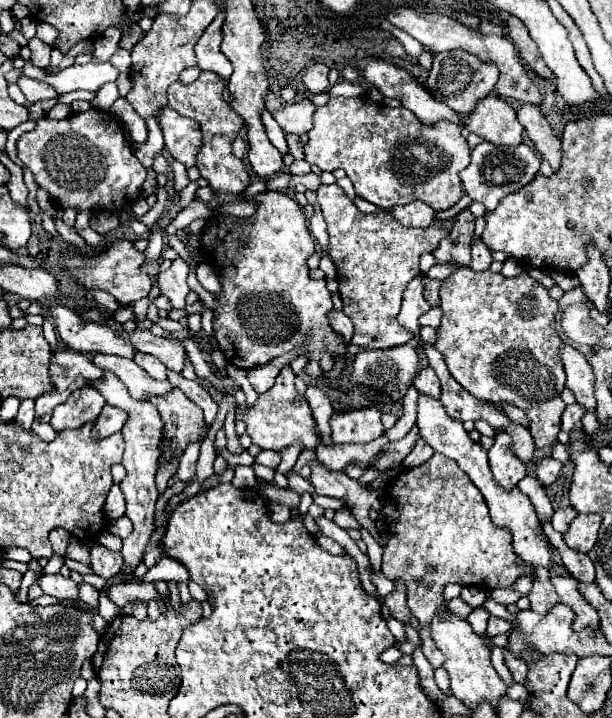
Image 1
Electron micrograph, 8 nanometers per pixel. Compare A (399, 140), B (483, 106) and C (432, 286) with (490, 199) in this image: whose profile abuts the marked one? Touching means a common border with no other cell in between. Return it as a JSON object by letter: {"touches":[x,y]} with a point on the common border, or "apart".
{"A":{"touches":[462,169]},"B":{"touches":[502,144]},"C":"apart"}

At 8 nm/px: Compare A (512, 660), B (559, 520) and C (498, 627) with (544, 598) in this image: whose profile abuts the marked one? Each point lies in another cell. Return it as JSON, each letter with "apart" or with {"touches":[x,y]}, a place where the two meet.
{"A":"apart","B":"apart","C":"apart"}

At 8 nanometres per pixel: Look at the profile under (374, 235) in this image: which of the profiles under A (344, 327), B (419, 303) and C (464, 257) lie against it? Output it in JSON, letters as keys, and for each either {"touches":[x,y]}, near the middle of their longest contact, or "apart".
{"A":{"touches":[352,323]},"B":{"touches":[400,308]},"C":{"touches":[440,241]}}

